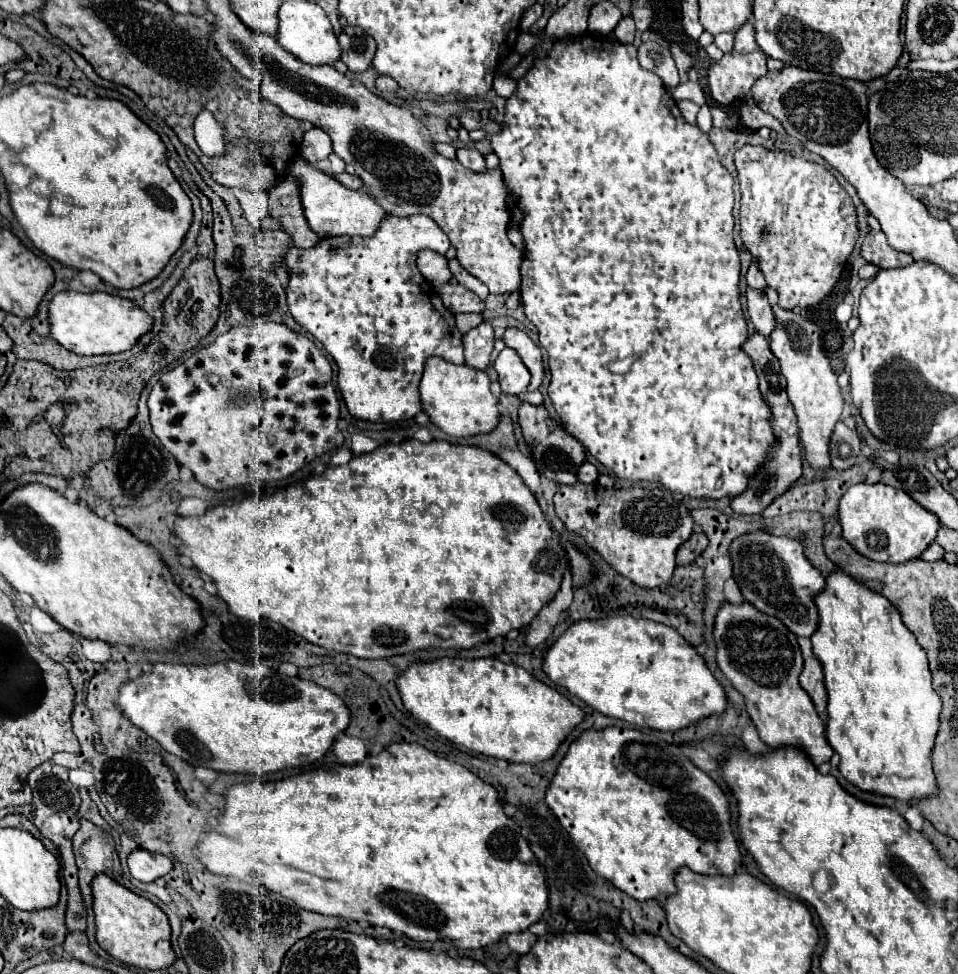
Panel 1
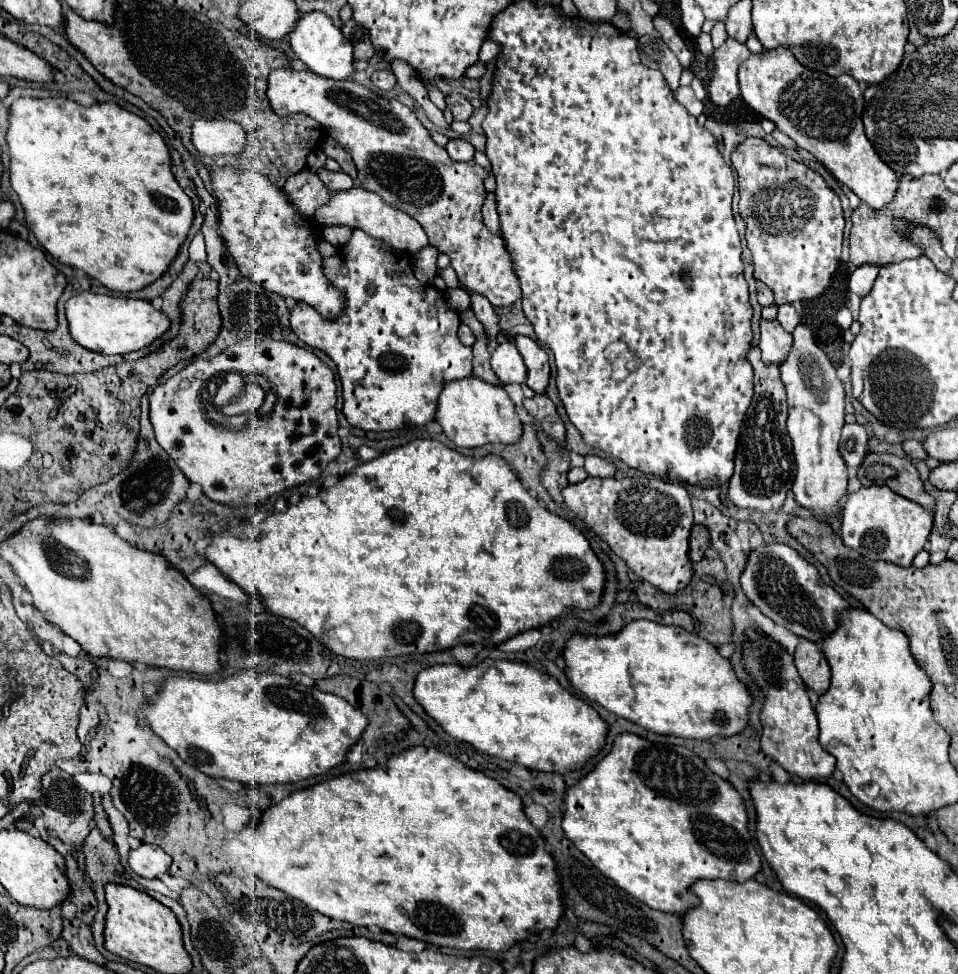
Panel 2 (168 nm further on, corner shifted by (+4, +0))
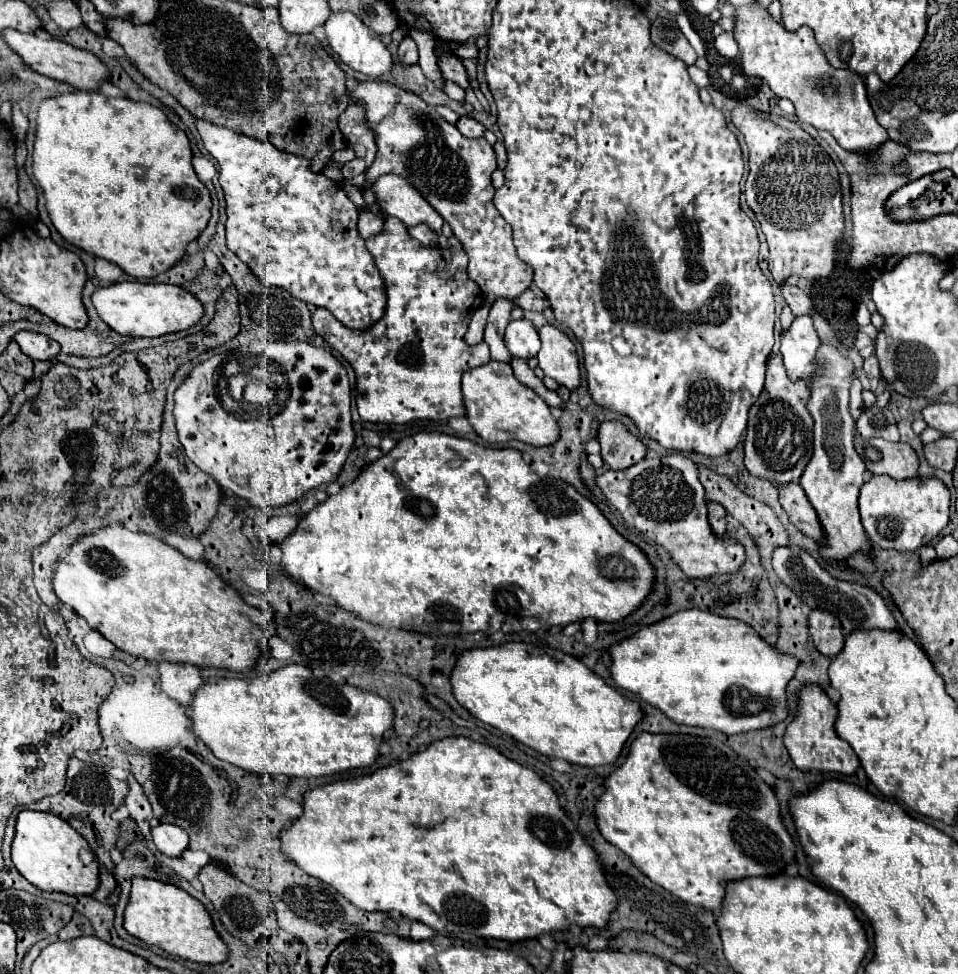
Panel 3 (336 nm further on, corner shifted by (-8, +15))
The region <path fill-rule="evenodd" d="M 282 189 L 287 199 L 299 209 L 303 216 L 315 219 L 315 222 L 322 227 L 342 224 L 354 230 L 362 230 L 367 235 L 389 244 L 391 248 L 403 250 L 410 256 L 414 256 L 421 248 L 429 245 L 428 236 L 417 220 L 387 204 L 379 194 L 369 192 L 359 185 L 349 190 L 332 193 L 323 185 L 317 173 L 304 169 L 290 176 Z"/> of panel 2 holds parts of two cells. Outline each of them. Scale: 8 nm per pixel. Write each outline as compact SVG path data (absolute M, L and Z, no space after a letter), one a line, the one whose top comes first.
M304 169L302 172L290 176L287 181L285 181L282 189L287 199L291 201L291 204L299 209L299 212L307 218L313 218L316 209L320 208L320 205L328 204L332 193L323 185L318 174L308 169Z
M359 185L342 192L331 193L328 204L320 205L320 208L316 209L313 219L322 227L342 224L354 230L362 230L367 235L389 244L391 248L403 250L410 256L414 256L421 248L429 245L428 236L417 220L387 204L379 194L369 192Z

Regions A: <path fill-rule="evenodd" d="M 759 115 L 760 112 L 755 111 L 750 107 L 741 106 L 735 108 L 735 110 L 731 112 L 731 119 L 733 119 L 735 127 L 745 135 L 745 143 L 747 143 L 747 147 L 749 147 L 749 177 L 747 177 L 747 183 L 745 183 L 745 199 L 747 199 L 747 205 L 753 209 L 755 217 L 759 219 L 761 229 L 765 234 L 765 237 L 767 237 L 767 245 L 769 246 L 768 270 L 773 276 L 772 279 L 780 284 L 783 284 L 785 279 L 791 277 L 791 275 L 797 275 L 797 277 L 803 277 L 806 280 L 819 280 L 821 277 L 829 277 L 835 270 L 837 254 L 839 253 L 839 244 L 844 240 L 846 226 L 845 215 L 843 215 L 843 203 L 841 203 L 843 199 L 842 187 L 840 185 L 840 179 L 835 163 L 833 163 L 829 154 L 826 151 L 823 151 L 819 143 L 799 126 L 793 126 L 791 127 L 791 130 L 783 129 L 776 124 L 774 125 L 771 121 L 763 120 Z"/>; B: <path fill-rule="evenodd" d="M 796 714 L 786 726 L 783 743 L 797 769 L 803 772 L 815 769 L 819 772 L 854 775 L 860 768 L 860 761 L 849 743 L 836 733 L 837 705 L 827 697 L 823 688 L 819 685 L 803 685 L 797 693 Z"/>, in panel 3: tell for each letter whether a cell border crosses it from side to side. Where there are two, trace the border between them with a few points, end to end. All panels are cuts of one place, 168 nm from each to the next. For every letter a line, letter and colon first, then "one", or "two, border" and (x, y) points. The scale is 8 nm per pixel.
A: one
B: one

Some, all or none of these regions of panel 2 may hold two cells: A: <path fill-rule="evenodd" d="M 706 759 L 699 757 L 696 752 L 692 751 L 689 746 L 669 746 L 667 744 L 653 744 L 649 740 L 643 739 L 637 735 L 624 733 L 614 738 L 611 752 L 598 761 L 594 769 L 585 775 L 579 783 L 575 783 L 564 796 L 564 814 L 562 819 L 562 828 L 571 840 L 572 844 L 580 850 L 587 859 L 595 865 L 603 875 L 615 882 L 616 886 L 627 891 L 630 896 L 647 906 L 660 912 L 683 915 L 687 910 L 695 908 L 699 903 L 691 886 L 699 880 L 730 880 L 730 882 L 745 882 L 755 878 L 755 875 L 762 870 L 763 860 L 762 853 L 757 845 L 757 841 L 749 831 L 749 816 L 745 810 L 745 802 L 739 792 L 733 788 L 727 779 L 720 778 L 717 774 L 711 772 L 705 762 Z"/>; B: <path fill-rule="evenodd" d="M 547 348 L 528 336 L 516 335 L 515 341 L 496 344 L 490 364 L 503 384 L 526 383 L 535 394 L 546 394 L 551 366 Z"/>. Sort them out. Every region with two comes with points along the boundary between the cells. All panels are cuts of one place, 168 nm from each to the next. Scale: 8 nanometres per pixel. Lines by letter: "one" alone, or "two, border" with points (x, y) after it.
A: one
B: two, border (514, 342), (526, 366), (526, 382)

